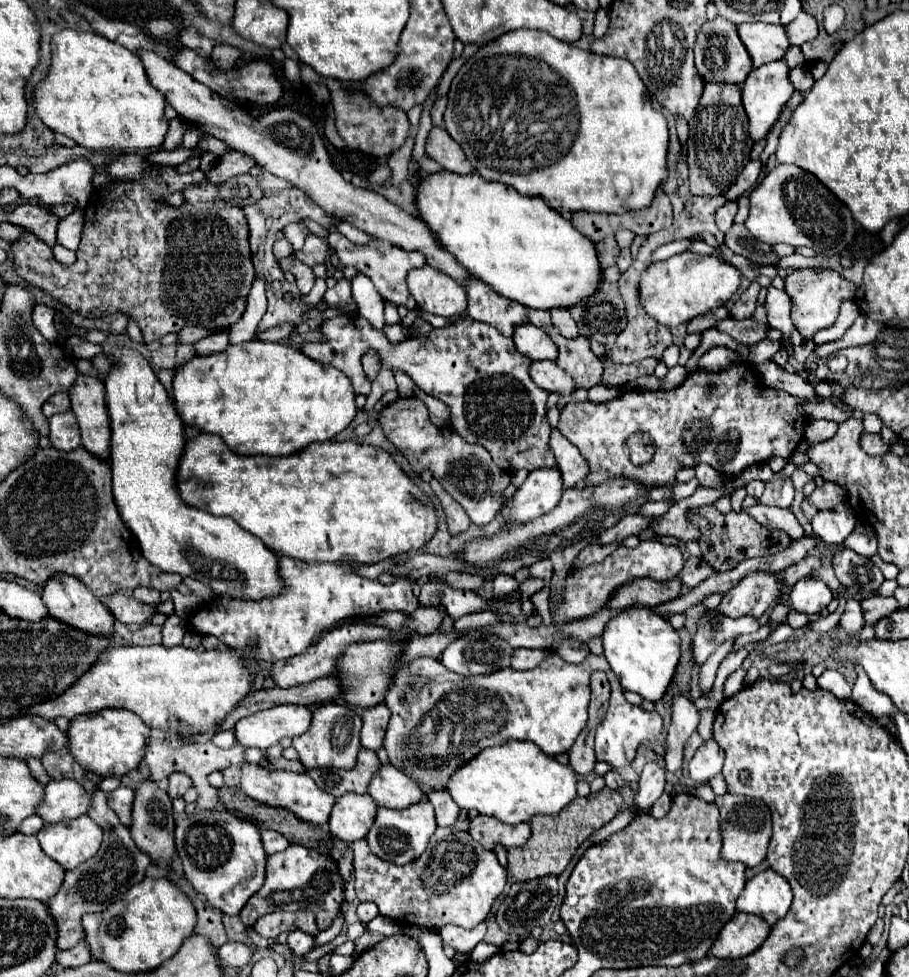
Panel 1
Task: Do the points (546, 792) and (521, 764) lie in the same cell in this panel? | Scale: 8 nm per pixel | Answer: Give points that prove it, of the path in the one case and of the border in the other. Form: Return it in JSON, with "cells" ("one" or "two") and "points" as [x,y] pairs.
{"cells":"one","points":[[532,778]]}

